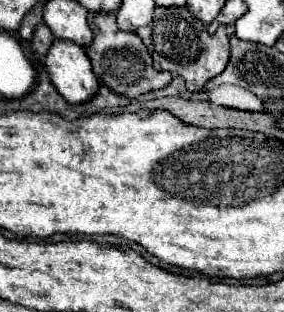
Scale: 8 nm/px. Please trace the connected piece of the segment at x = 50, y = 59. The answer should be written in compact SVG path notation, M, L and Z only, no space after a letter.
M54 40L46 56L46 72L68 104L88 102L100 88L92 64L82 46Z

